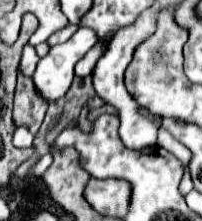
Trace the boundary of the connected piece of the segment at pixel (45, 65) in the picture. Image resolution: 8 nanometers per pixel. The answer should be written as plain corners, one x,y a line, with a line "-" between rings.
78,28
78,32
64,44
56,44
38,62
34,72
34,84
38,92
48,100
58,100
70,88
74,78
76,62
96,44
94,32
90,28

